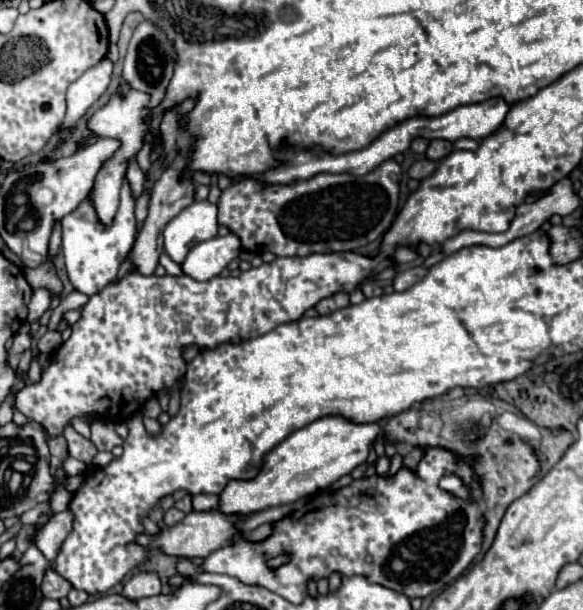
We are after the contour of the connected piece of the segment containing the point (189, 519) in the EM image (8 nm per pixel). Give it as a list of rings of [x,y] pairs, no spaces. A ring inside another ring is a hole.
[[[211,510],[211,512],[189,512],[179,524],[175,526],[161,526],[159,532],[155,536],[141,532],[135,536],[135,544],[143,546],[145,550],[159,550],[167,556],[175,556],[175,558],[205,558],[209,556],[209,552],[221,548],[221,544],[229,544],[229,540],[233,538],[235,530],[235,522],[239,516],[225,516],[219,510]]]

